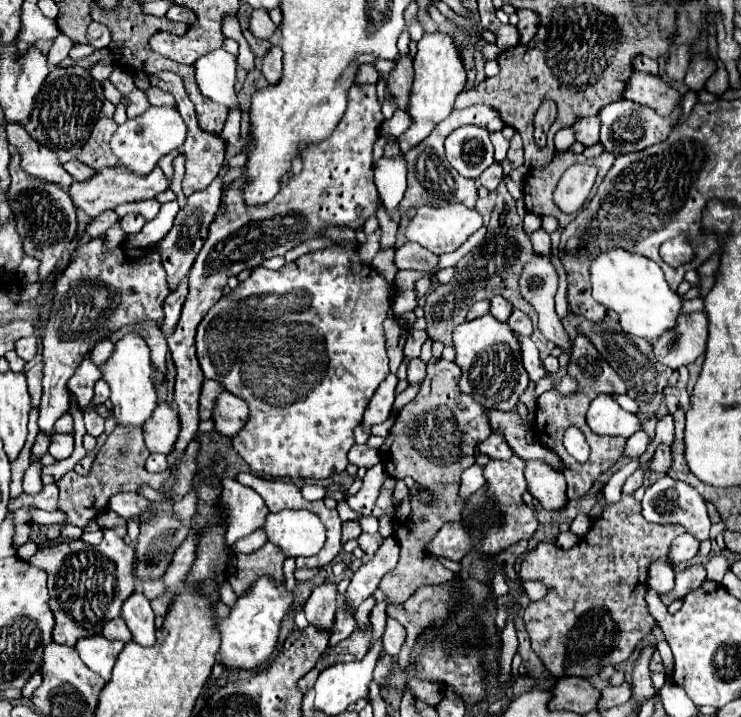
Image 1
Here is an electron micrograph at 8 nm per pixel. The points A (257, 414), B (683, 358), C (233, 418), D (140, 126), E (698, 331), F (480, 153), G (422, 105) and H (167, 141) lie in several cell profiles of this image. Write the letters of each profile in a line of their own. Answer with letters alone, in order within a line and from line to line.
A
B E
C
D H
F
G

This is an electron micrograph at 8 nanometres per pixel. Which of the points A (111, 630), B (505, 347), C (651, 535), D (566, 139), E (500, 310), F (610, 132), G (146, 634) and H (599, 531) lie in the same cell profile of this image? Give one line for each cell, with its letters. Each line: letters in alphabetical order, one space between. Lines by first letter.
A
B
C H
D
E
F
G

